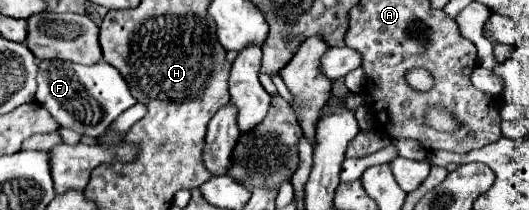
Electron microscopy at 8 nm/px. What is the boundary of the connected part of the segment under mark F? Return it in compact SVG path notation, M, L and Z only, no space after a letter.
M42 60L38 66L40 72L36 100L48 108L60 126L76 130L78 134L98 138L124 110L136 104L122 74L104 60L90 66L64 60Z

